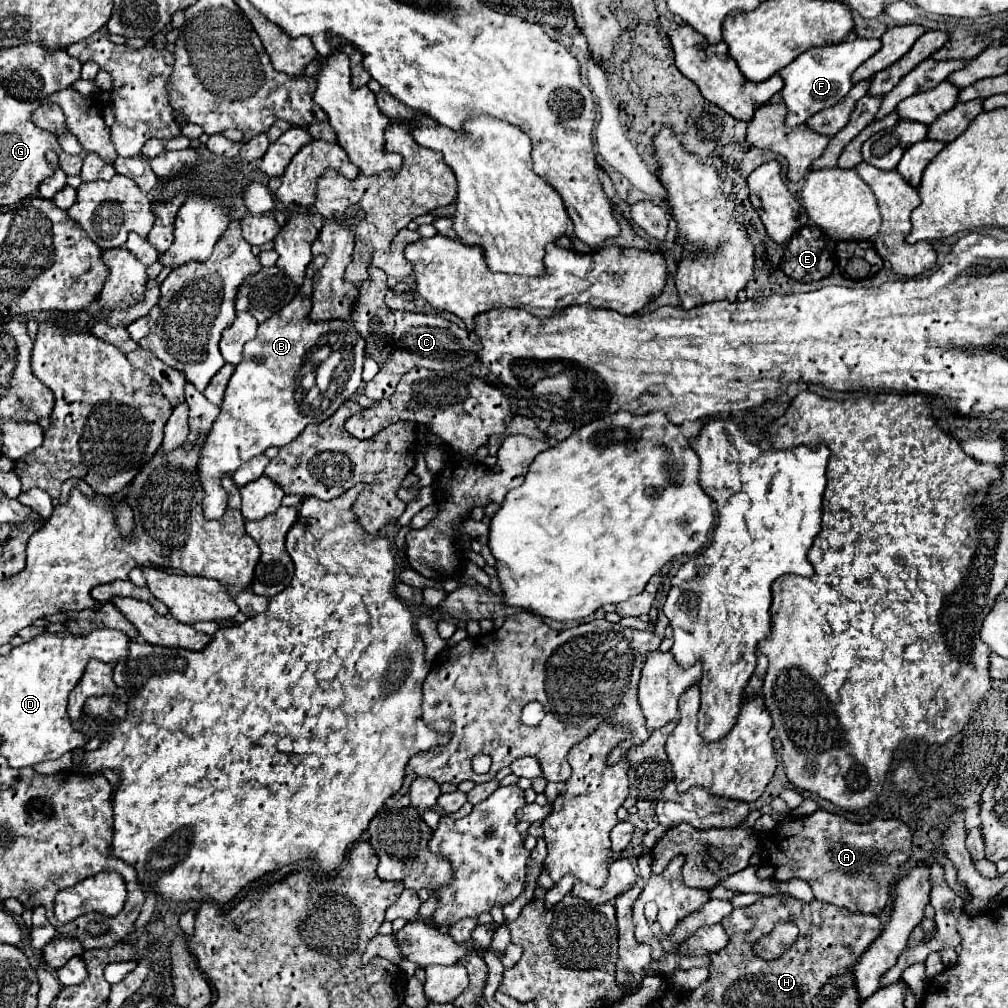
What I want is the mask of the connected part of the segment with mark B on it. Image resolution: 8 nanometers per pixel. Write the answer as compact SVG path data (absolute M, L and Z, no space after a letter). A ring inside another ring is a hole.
M324 255L314 257L296 297L282 311L258 325L258 335L246 343L242 361L236 365L228 381L220 415L202 445L198 461L200 483L206 493L202 499L206 519L220 519L224 515L228 493L220 485L222 475L234 473L236 467L264 453L268 447L288 445L304 431L306 425L326 421L362 385L364 341L352 323L340 319L316 323L308 319L312 303L312 275L324 261ZM324 353L336 353L338 363L328 387L324 391L310 391L316 387L314 377L318 367L324 363Z

